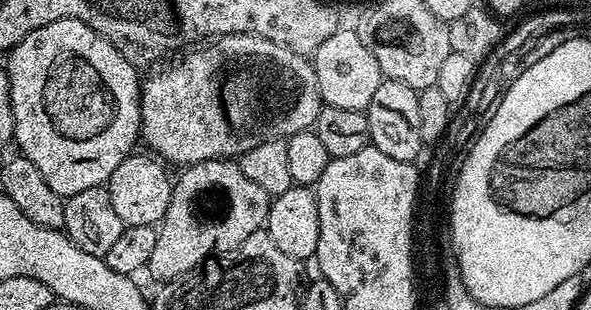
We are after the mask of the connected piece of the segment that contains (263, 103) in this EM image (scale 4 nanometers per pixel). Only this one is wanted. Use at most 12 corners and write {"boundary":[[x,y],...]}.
{"boundary":[[214,38],[141,81],[171,165],[313,129],[314,68]]}

